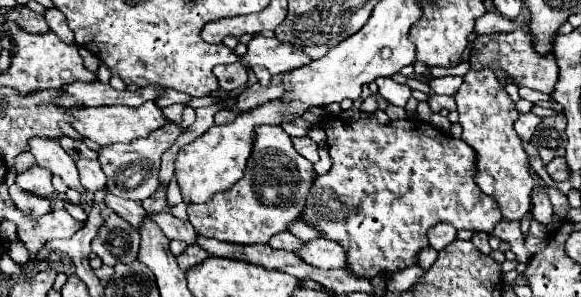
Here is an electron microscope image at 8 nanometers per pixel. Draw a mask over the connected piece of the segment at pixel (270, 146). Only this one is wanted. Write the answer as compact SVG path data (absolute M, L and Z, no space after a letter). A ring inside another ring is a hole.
M258 126L252 138L252 154L244 176L226 192L214 194L204 204L190 204L188 218L194 230L204 238L216 238L234 244L268 244L268 240L290 228L304 208L306 196L316 180L312 164L298 156L292 138L280 126Z

